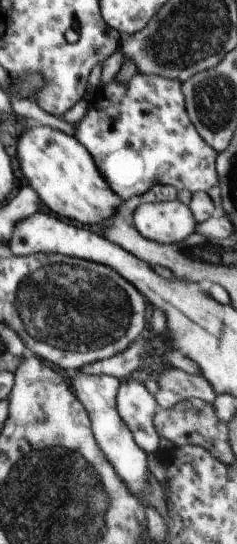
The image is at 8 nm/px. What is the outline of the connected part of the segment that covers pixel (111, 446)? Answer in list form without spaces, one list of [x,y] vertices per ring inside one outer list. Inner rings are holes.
[[[78,370],[72,378],[71,387],[74,388],[74,394],[84,405],[90,417],[96,442],[100,445],[104,456],[110,461],[117,475],[129,486],[133,495],[140,499],[139,493],[148,482],[149,455],[146,455],[143,448],[139,447],[127,424],[118,416],[116,395],[120,383],[119,379],[110,375],[85,375]]]

